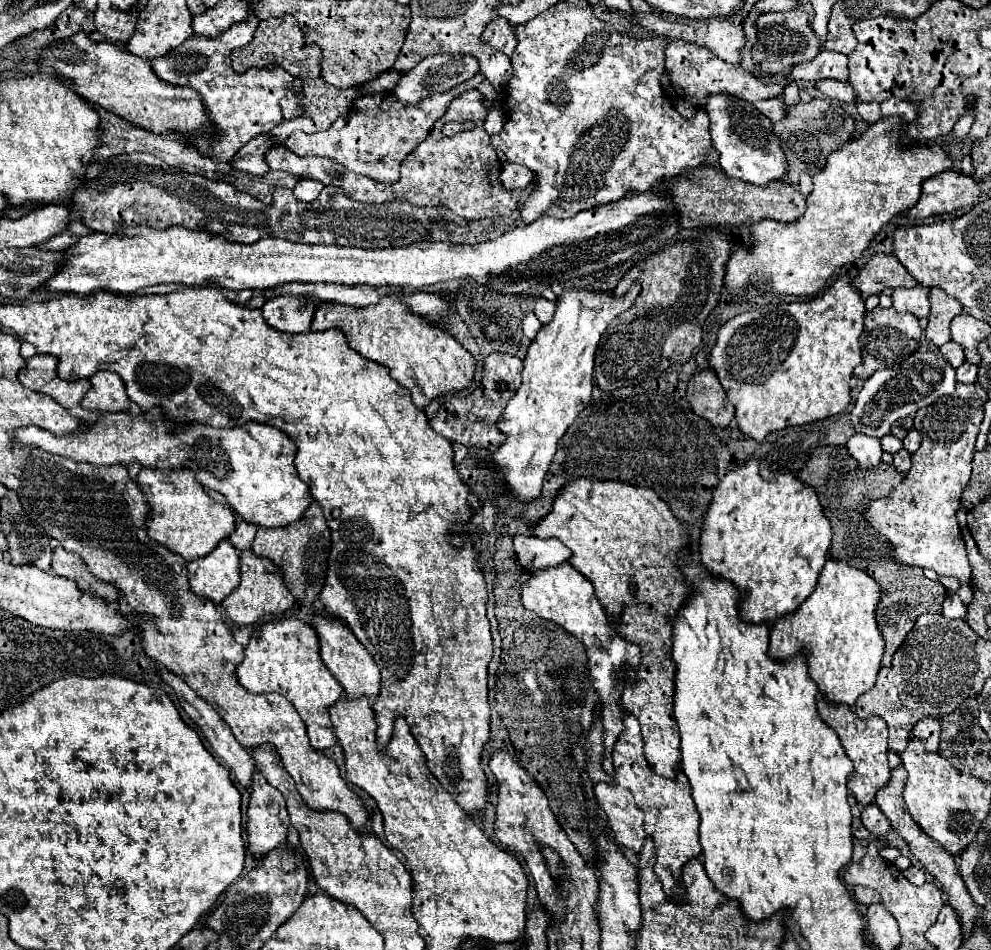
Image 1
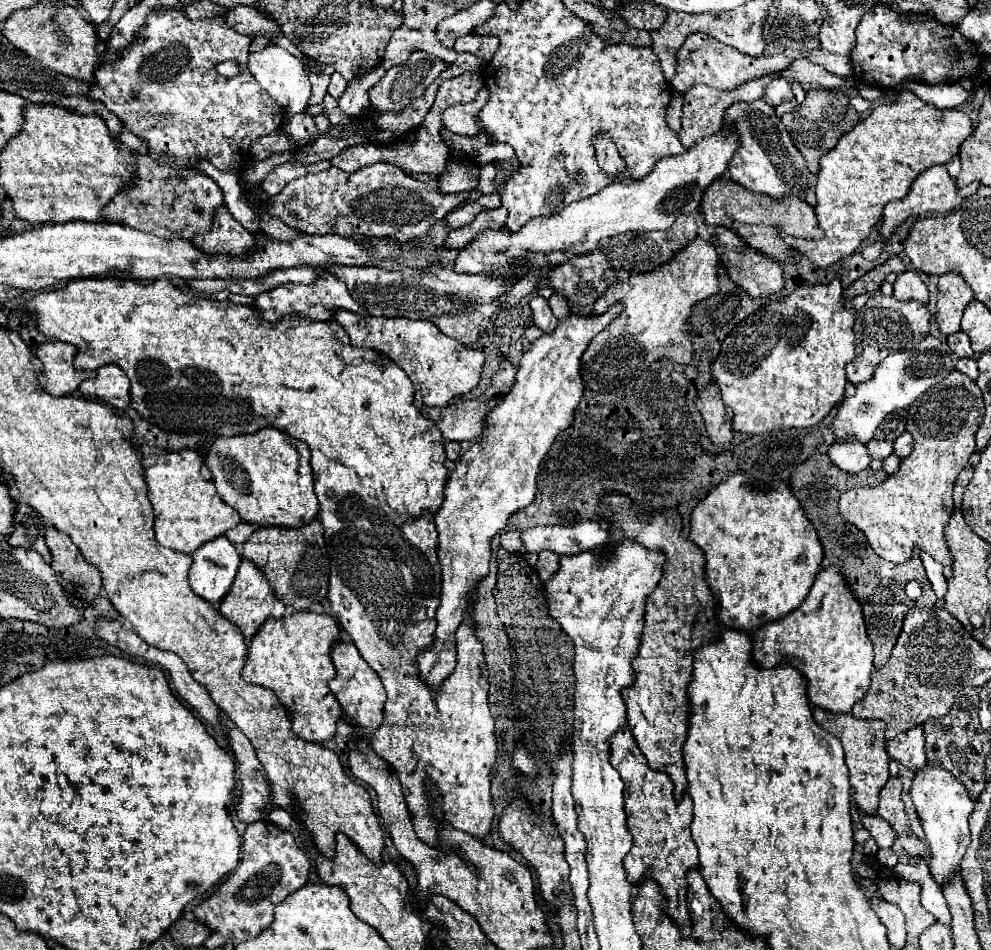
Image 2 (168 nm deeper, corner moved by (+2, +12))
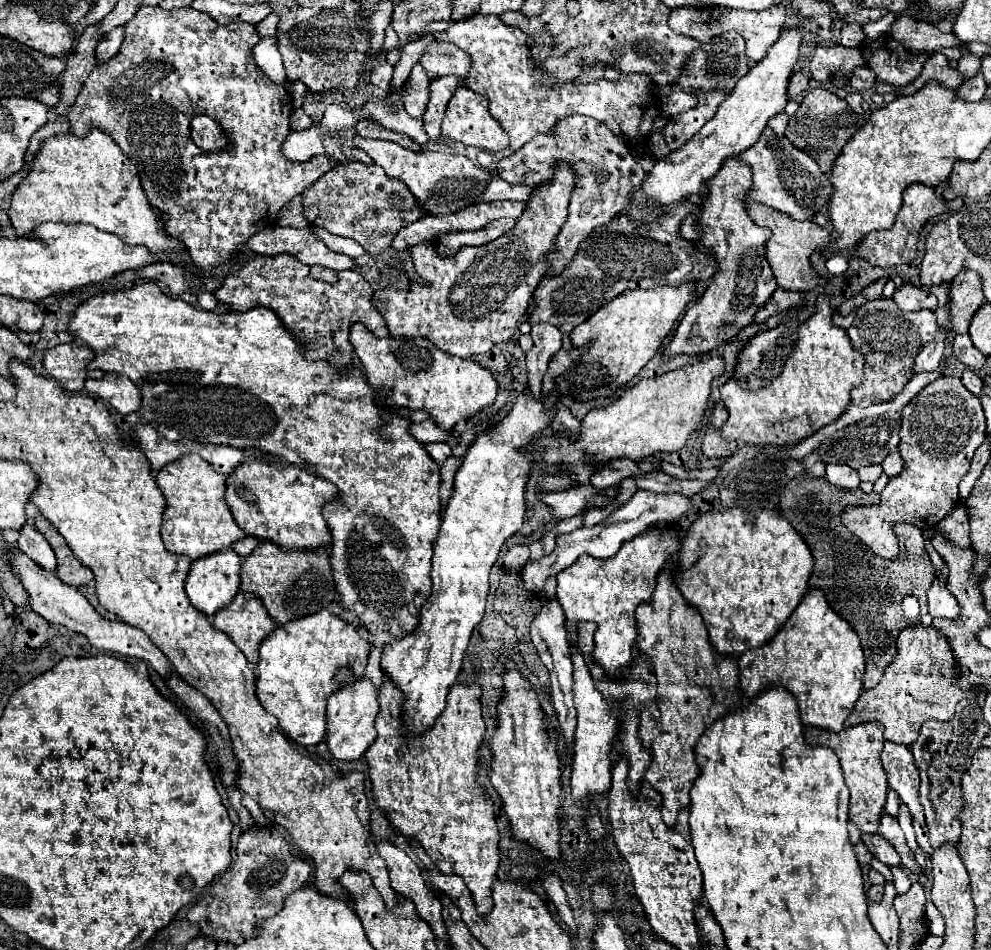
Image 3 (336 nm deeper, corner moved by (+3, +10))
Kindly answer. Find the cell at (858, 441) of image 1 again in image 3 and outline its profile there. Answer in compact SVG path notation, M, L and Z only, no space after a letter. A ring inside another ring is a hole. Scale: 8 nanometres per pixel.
M827 464L825 478L831 484L835 484L839 488L847 488L847 490L857 488L861 484L859 472L857 470L851 470L851 466L847 466L847 464Z

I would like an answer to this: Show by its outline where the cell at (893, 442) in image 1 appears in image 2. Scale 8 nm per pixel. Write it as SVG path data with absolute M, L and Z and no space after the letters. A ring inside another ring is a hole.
M870 440L866 444L866 448L868 448L872 460L886 460L892 454L892 444L882 442L882 440L878 440L878 442L876 440Z

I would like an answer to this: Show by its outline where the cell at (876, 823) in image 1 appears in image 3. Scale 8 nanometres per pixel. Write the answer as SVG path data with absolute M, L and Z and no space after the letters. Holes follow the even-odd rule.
M861 834L861 840L869 848L869 852L877 860L881 860L883 864L887 864L887 866L901 866L899 854L893 850L893 846L885 838L879 838L879 834Z

